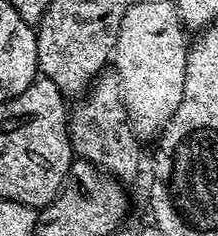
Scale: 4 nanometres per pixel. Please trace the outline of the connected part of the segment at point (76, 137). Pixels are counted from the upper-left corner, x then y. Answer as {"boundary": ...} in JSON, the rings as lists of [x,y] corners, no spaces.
{"boundary":[[[99,88],[76,112],[74,109],[69,116],[69,135],[71,151],[80,161],[102,170],[120,182],[128,182],[138,174],[139,148],[135,145],[136,133],[129,123],[127,105],[123,103],[118,91]]]}

